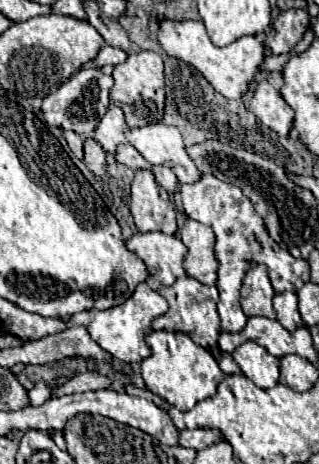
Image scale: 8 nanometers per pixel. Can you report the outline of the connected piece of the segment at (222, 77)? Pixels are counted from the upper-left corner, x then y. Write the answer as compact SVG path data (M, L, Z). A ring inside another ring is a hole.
M158 18L158 28L160 28L158 42L164 48L164 52L200 70L202 76L212 84L212 88L226 98L238 98L240 94L248 90L248 84L252 82L264 58L264 46L254 36L242 36L224 48L214 46L200 20L178 22L178 20L168 20L168 18Z

